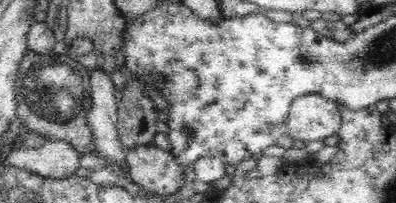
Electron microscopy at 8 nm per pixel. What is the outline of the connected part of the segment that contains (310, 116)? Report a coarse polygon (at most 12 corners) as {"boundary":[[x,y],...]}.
{"boundary":[[320,95],[291,104],[287,133],[304,143],[338,135],[341,110]]}

